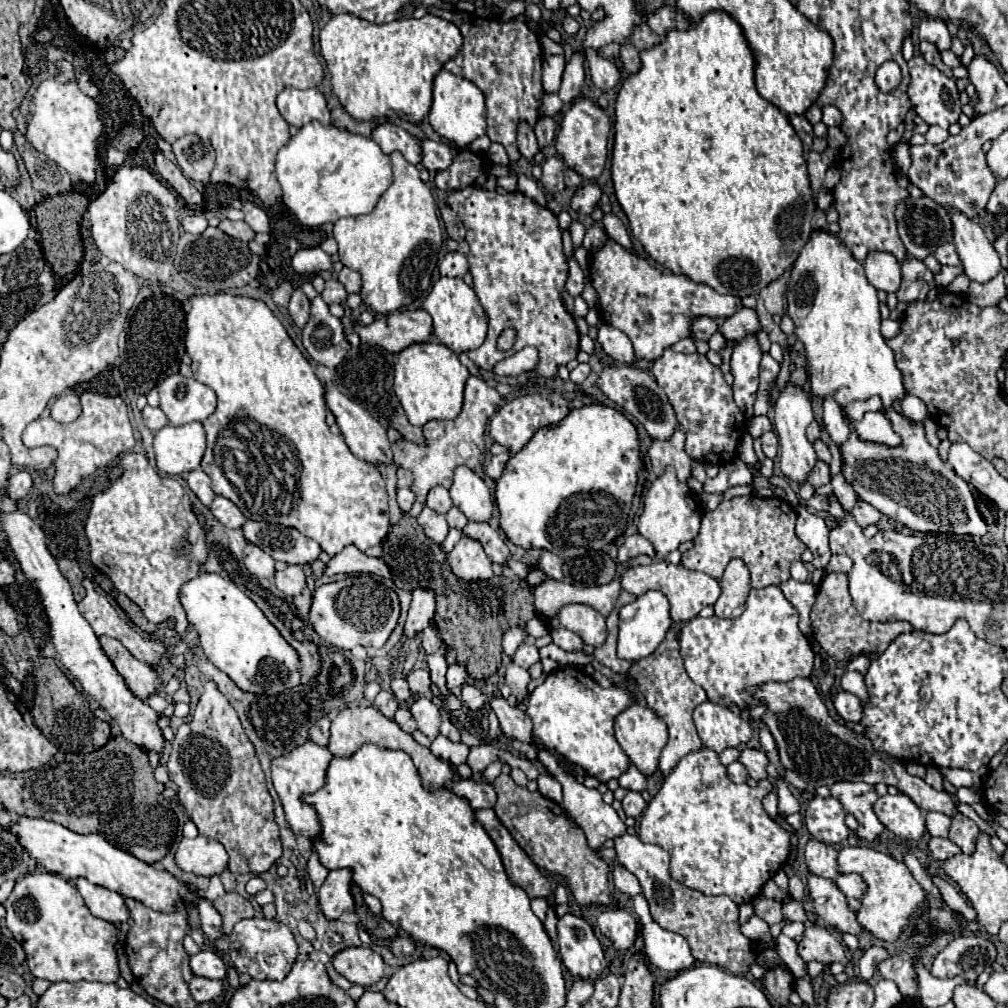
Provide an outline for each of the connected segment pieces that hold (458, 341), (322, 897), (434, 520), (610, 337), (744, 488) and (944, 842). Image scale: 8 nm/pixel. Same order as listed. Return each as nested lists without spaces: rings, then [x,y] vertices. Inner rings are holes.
[[[440,277],[424,301],[424,311],[428,311],[430,317],[434,319],[434,337],[454,353],[478,349],[486,339],[488,331],[486,313],[474,289],[468,287],[460,277]]]
[[[334,869],[328,873],[326,881],[318,891],[318,903],[326,919],[338,919],[344,911],[354,911],[354,899],[350,893],[352,871]]]
[[[424,507],[422,513],[416,517],[416,521],[418,521],[420,527],[424,529],[424,533],[426,533],[430,539],[434,539],[434,543],[438,543],[438,545],[444,543],[444,539],[446,539],[446,535],[448,535],[448,529],[450,529],[450,527],[448,527],[446,519],[444,519],[440,513],[436,513],[436,511]]]
[[[606,323],[598,329],[598,343],[616,363],[630,363],[632,365],[636,359],[630,339],[622,331],[618,331]]]
[[[754,484],[741,485],[727,489],[723,494],[723,500],[730,500],[737,496],[751,495],[754,490]]]
[[[932,837],[930,839],[930,853],[934,859],[950,859],[954,855],[960,853],[960,847],[956,843],[952,843],[950,839],[944,837]]]

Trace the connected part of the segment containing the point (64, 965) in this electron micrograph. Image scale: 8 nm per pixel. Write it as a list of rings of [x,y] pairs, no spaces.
[[[28,873],[16,881],[10,897],[4,901],[6,927],[26,951],[26,961],[34,977],[56,981],[102,981],[116,983],[120,977],[116,943],[118,929],[98,917],[92,917],[76,885],[54,873]]]

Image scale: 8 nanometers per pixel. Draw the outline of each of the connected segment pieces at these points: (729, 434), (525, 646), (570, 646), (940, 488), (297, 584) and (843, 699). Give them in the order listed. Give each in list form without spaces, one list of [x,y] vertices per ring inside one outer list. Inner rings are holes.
[[[666,349],[660,359],[654,361],[652,373],[658,385],[666,391],[680,427],[686,433],[686,453],[700,463],[722,465],[736,457],[736,445],[744,435],[744,415],[732,399],[732,387],[724,381],[724,375],[704,355],[686,355]]]
[[[530,641],[522,643],[522,645],[518,647],[516,655],[514,655],[514,663],[516,663],[516,665],[520,665],[522,669],[530,669],[538,659],[540,659],[538,649],[536,649]]]
[[[564,627],[552,631],[550,637],[552,637],[552,641],[554,641],[558,647],[562,647],[564,651],[580,651],[580,649],[584,647],[584,641],[582,641],[576,633],[572,633],[572,631],[564,629]]]
[[[886,409],[894,431],[902,437],[900,447],[886,447],[862,441],[854,429],[850,439],[842,445],[842,473],[854,487],[858,499],[870,503],[896,523],[920,533],[956,533],[982,537],[988,525],[982,519],[968,483],[944,465],[938,451],[926,441],[924,427],[908,421],[894,409]],[[920,493],[920,495],[918,495]]]
[[[290,565],[276,573],[276,587],[286,595],[300,595],[306,589],[306,575],[302,565]]]
[[[842,691],[836,695],[834,699],[834,707],[838,711],[838,715],[844,719],[844,721],[852,721],[852,723],[858,723],[862,719],[862,703],[860,699],[854,695],[854,693],[848,693],[848,691]]]

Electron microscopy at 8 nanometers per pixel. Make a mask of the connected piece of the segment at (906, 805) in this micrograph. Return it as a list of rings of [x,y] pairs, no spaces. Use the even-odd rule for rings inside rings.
[[[884,795],[876,801],[874,811],[884,827],[888,827],[898,837],[920,839],[926,831],[922,811],[908,795]]]

